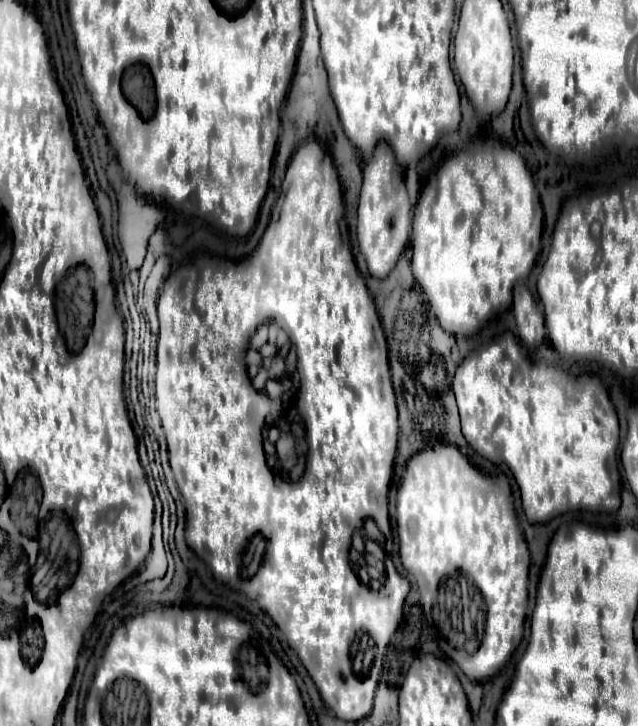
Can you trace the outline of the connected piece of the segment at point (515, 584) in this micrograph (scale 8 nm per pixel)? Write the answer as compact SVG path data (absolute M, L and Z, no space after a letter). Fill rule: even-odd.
M438 445L432 449L424 449L412 455L406 465L402 483L398 487L396 522L398 544L393 547L391 553L398 572L406 576L410 583L408 602L419 603L421 592L426 599L429 599L430 595L431 600L424 600L423 607L431 604L431 609L423 609L423 613L427 621L432 622L431 613L437 599L436 591L444 583L444 579L459 573L469 577L483 595L488 617L484 623L484 641L480 643L478 651L474 655L464 655L462 659L458 659L458 667L470 681L482 681L496 675L522 641L528 603L530 553L514 513L508 479L484 475L482 471L472 467L472 463L454 445Z

